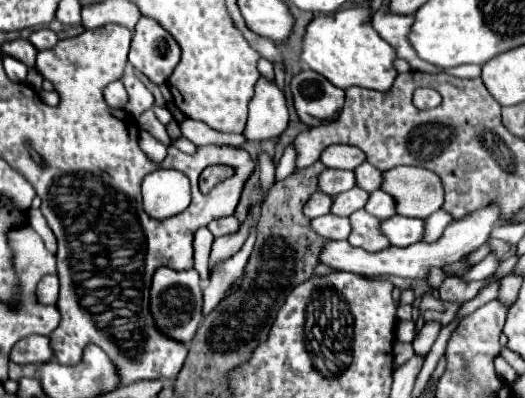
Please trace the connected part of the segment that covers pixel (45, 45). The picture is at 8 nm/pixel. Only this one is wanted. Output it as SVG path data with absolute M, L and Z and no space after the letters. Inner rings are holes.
M38 29L38 31L34 31L34 33L30 35L30 43L32 43L38 51L54 47L56 41L58 41L58 37L56 37L56 33L54 33L52 29Z

